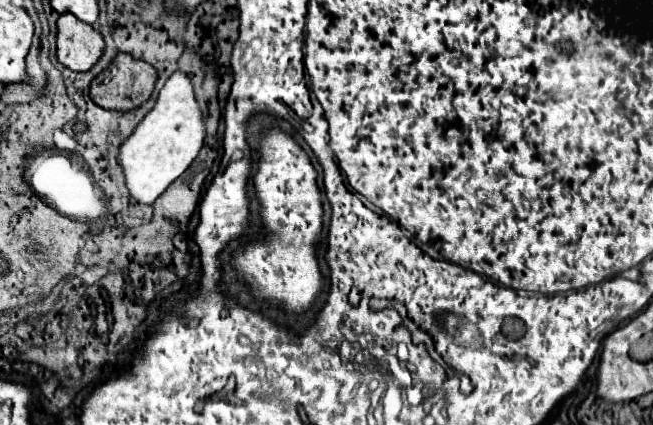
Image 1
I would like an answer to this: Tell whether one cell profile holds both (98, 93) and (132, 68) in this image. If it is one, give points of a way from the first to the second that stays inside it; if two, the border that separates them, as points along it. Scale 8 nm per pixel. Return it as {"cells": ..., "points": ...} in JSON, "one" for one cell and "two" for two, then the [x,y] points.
{"cells":"one","points":[[120,77]]}

